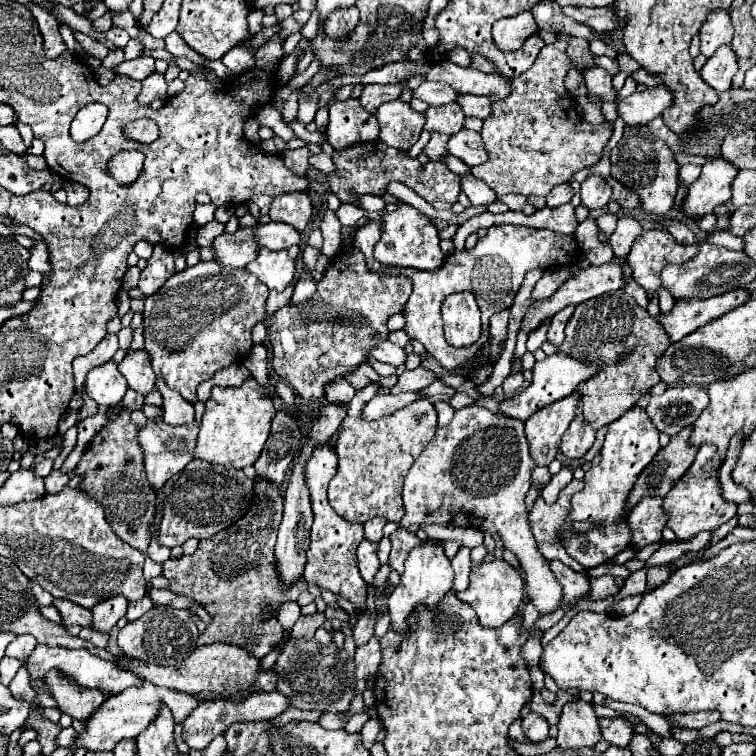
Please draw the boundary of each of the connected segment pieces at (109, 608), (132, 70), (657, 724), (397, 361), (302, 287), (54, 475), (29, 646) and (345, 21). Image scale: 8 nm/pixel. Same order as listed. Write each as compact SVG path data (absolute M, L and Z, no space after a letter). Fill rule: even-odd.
M117 595L117 597L111 597L111 599L97 603L91 609L93 611L93 629L109 633L117 625L117 621L121 617L125 617L127 605L129 605L129 601L123 595Z
M137 57L137 59L133 59L133 61L123 61L123 63L115 69L115 73L129 75L129 77L135 79L135 81L147 79L153 71L155 71L155 59L153 59L153 57Z
M608 698L606 699L604 705L606 707L609 706L618 712L630 713L638 717L647 725L647 727L661 737L672 737L670 731L671 725L667 723L667 719L662 715L651 713L639 705L613 701Z
M385 341L385 343L381 343L381 347L375 347L373 349L373 357L377 361L381 361L381 363L389 363L389 365L399 367L399 365L405 363L407 353L405 353L405 349L393 345L391 341Z
M303 275L301 281L295 285L295 293L293 293L291 303L307 301L307 299L313 295L313 289L315 289L315 281L313 281L309 275Z
M51 471L49 477L45 477L47 493L59 493L61 487L65 487L67 483L69 483L69 475L65 475L61 471Z
M30 634L17 636L6 648L5 655L20 661L27 659L37 645L36 639Z
M345 7L345 9L337 9L333 13L329 13L325 17L325 33L329 37L335 37L335 39L343 39L349 29L353 25L357 25L357 19L359 19L359 11L357 7Z

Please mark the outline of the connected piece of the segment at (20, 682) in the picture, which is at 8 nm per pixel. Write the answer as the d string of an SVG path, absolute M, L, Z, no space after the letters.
M25 665L20 667L8 688L15 699L29 702L40 708L40 703L30 684L29 673Z

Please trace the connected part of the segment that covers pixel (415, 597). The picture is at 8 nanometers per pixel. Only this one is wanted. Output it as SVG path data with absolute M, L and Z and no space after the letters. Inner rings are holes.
M427 539L423 545L411 549L411 553L405 561L405 571L401 573L401 581L389 597L387 605L389 605L389 613L391 613L391 625L397 627L397 631L405 633L409 629L407 617L417 611L417 605L421 605L421 603L427 603L427 607L437 605L451 587L453 587L453 567L443 551L443 545L437 539Z

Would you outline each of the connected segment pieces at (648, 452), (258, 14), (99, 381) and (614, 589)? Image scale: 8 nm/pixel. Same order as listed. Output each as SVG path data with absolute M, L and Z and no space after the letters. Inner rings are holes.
M639 407L629 409L621 419L617 419L617 423L609 425L605 445L601 449L601 463L593 465L585 473L585 487L571 497L571 509L561 531L561 545L583 569L603 565L621 553L621 549L631 545L631 531L621 513L637 477L653 461L659 449L659 433ZM575 521L587 521L595 527L587 533L577 533L571 527Z
M253 9L251 13L249 13L249 31L251 33L259 33L261 29L263 29L263 9Z
M113 361L89 371L85 387L91 399L95 399L101 407L115 407L127 391L125 377L119 373Z
M601 575L597 579L589 579L589 593L583 599L589 601L599 601L599 599L607 599L619 593L619 587L615 585L615 579L611 575Z

